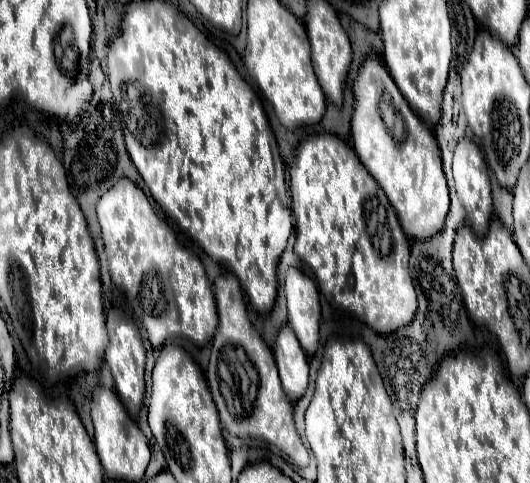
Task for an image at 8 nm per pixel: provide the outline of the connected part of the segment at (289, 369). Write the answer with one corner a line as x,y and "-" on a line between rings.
285,325
275,343
275,363
279,367
279,377
285,395
295,403
307,389
309,383
309,365
305,351
299,347
295,333

